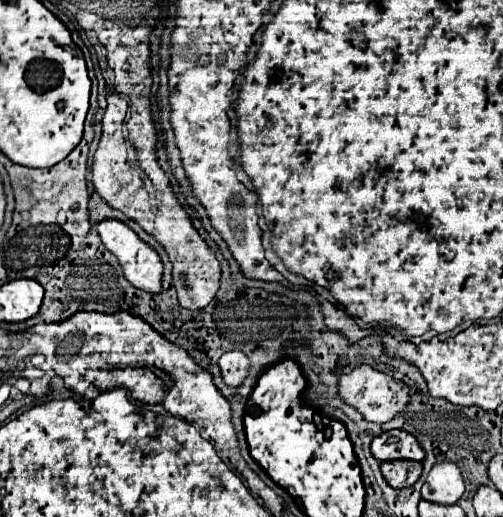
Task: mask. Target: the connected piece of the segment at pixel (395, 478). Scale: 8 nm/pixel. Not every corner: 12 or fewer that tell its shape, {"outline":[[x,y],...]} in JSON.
{"outline":[[384,461],[382,475],[394,489],[410,487],[422,473],[418,461]]}

